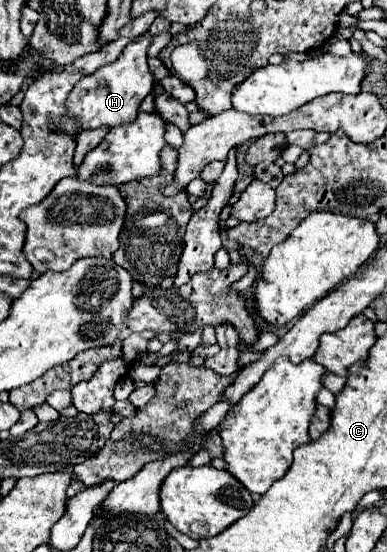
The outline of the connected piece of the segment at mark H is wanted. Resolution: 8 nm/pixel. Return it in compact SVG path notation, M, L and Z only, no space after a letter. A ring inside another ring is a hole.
M140 35L132 43L126 45L122 55L110 63L94 71L92 75L82 77L74 89L70 91L70 97L66 101L66 107L72 117L76 117L82 125L82 129L96 129L102 125L116 127L122 123L130 123L138 115L138 107L144 101L144 97L154 89L154 75L148 67L148 47L152 43L152 35Z

